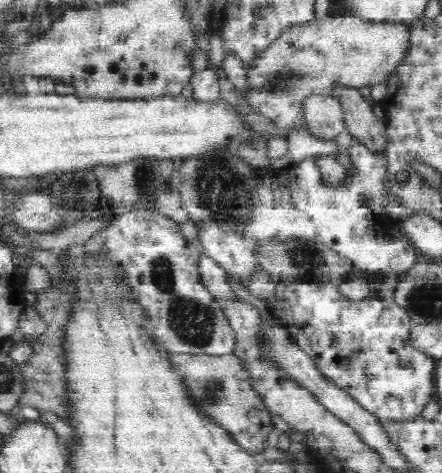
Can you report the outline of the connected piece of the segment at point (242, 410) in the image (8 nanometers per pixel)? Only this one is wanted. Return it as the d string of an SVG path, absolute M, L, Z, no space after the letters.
M155 341L154 344L162 358L167 360L171 371L180 378L183 376L182 382L187 390L185 397L190 401L192 408L225 429L241 448L251 453L259 453L265 448L267 435L273 426L271 414L253 389L249 374L239 358L233 353L222 356L179 354L167 351L161 342Z

